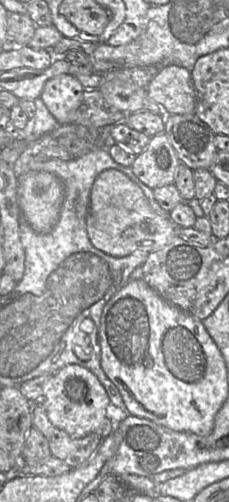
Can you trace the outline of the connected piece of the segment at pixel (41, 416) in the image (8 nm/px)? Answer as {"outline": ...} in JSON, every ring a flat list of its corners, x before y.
{"outline":[[37,401,31,404,31,417,33,426,48,440,51,454,72,468,86,463,103,440,98,433,90,433,81,438,71,437,52,424,44,407]]}

